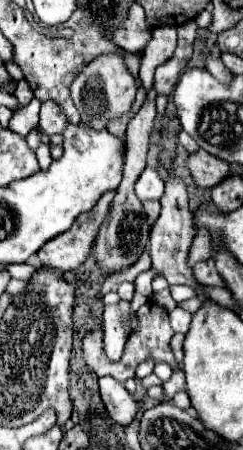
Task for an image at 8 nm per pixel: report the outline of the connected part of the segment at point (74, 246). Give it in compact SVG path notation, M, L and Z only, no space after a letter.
M114 192L104 194L98 200L96 208L92 208L92 212L78 216L76 224L72 224L72 228L68 232L64 232L64 236L56 236L56 240L50 240L48 244L44 244L44 248L40 248L40 252L38 252L40 262L56 268L60 272L76 270L78 266L82 266L82 262L90 256L90 250L98 236L100 224L104 222L104 218L108 214L112 194Z

